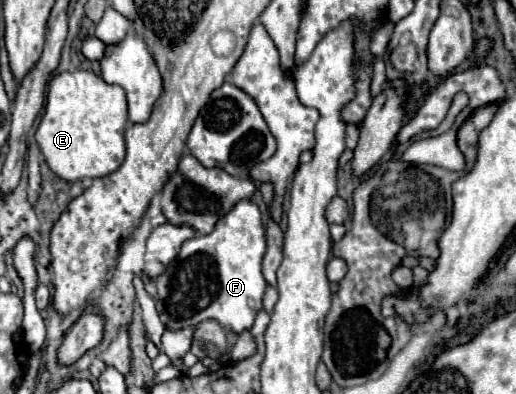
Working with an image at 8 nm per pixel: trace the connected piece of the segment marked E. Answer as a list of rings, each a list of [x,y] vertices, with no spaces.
[[[91,70],[55,74],[49,82],[45,114],[35,140],[49,168],[63,180],[99,178],[115,172],[125,158],[123,130],[127,124],[127,100],[119,86],[107,84]]]

